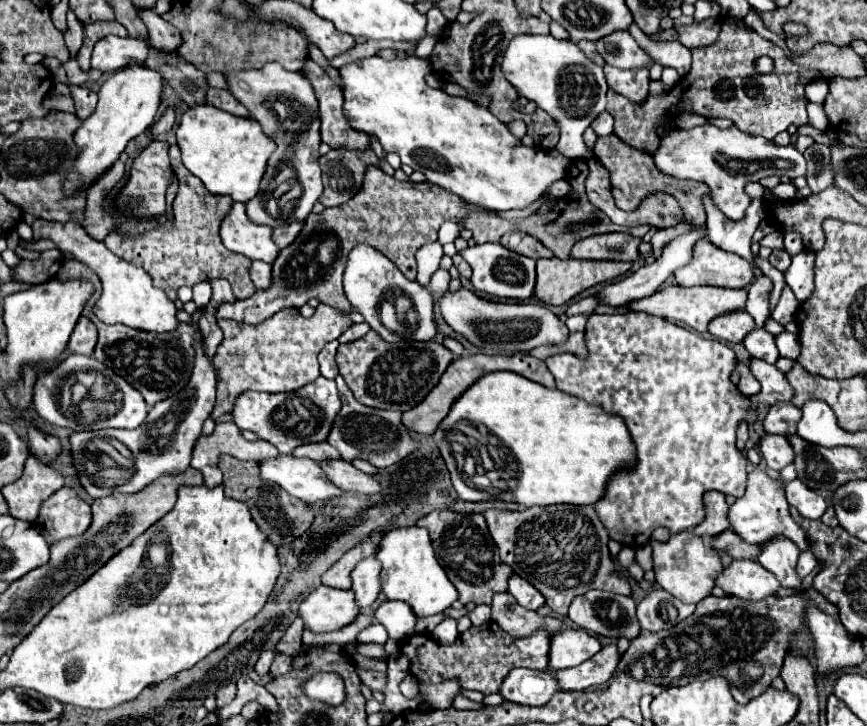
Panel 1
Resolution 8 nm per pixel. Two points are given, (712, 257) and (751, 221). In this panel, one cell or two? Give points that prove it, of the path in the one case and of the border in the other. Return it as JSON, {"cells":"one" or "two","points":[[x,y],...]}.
{"cells":"two","points":[[707,237],[714,246],[726,252],[733,252],[744,258],[745,261],[754,264]]}

